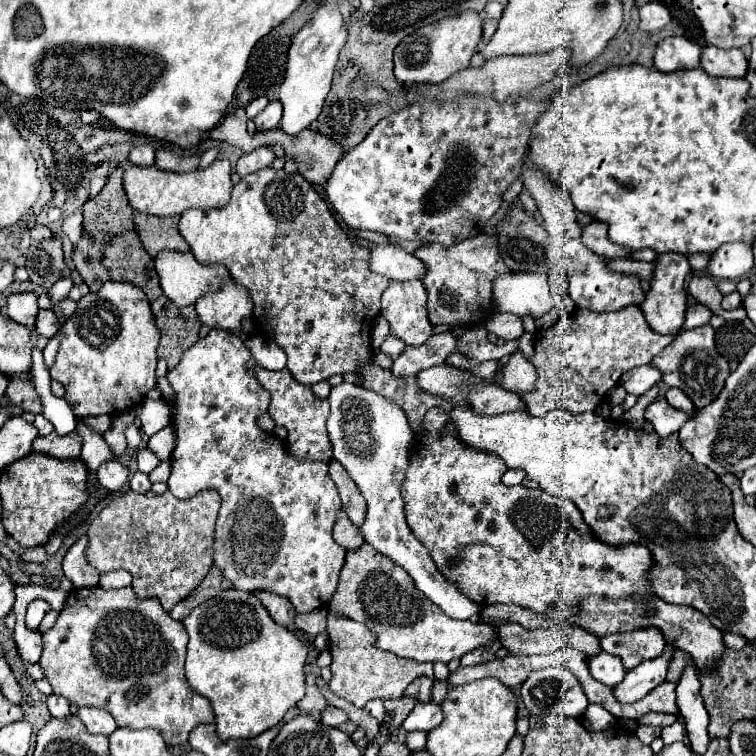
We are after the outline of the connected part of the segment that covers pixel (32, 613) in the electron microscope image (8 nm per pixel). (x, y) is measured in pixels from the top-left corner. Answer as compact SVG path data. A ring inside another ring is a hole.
M34 600L28 604L28 612L26 612L26 626L30 630L38 628L40 626L40 620L44 618L44 614L50 610L48 602L46 600Z

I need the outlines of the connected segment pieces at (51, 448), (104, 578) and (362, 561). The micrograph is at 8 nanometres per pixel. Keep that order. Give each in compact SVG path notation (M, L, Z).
M76 430L66 436L60 436L56 432L48 436L36 436L32 442L32 450L60 460L76 460L80 458L80 436L76 434Z
M114 570L110 574L100 574L100 586L102 588L122 588L122 586L130 586L132 576L126 570Z
M362 544L360 550L346 552L346 562L340 572L340 584L330 604L338 614L364 622L376 636L376 646L394 652L402 658L418 662L450 662L464 654L496 640L496 630L484 622L454 620L438 610L424 594L412 586L412 578L400 570L390 558L384 558L372 546Z

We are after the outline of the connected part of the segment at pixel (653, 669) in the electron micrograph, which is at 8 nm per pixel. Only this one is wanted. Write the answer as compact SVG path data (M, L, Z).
M668 644L660 658L642 662L634 670L626 672L624 680L612 688L614 696L620 698L620 702L624 702L624 704L644 698L652 688L656 688L660 682L666 680L668 662L672 660L672 652L674 652L674 646Z

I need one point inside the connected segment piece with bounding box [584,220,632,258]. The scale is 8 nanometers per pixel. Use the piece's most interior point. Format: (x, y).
(596, 238)

